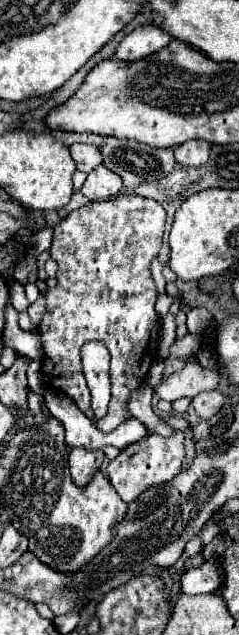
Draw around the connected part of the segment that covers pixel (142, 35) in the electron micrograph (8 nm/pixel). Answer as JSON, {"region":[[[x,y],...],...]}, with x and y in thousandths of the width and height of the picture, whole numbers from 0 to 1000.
{"region":[[[636,38],[577,41],[577,44],[561,44],[544,54],[527,54],[510,60],[510,66],[485,76],[477,91],[552,98],[552,94],[603,91],[603,88],[619,88],[636,82],[661,82],[669,76],[703,72],[711,63],[720,63],[720,57],[703,57],[661,41],[636,41]]]}

